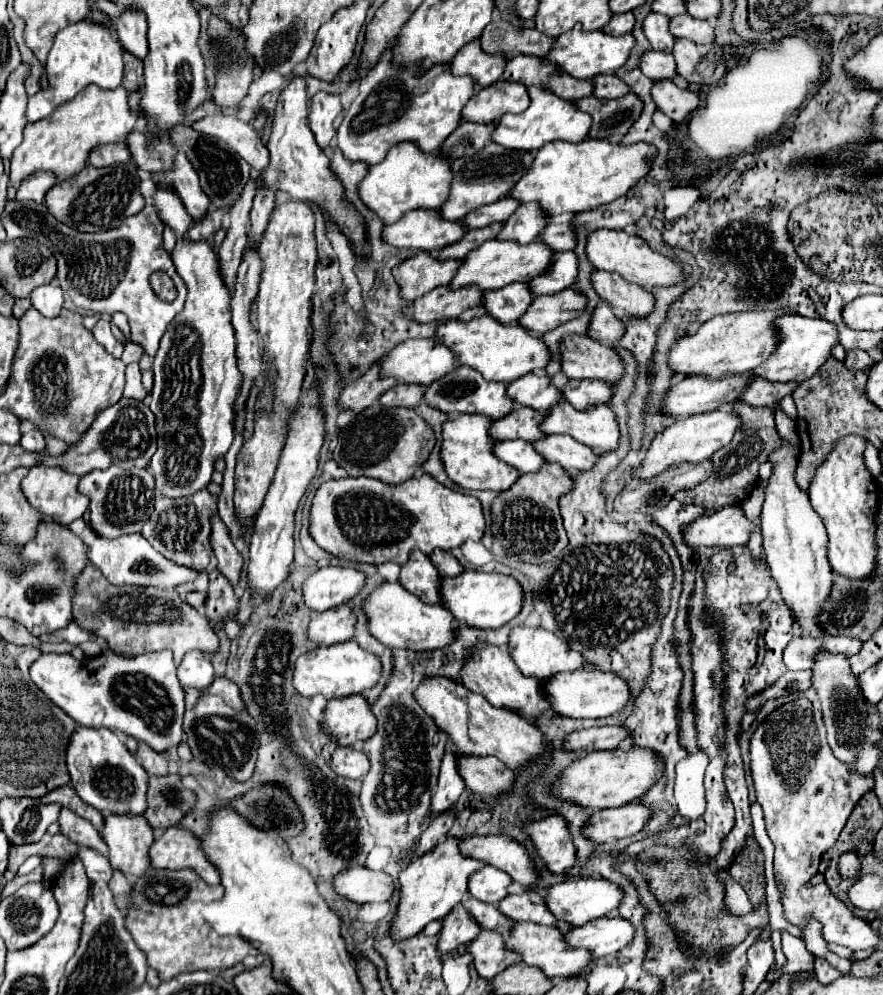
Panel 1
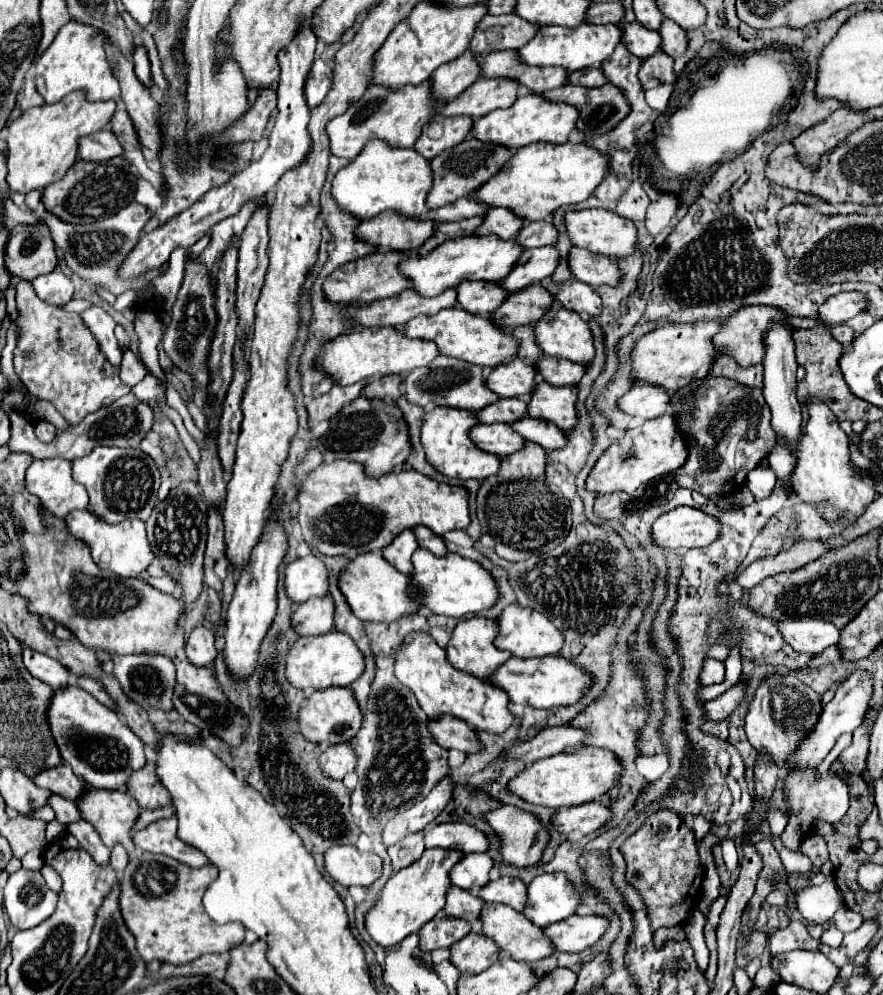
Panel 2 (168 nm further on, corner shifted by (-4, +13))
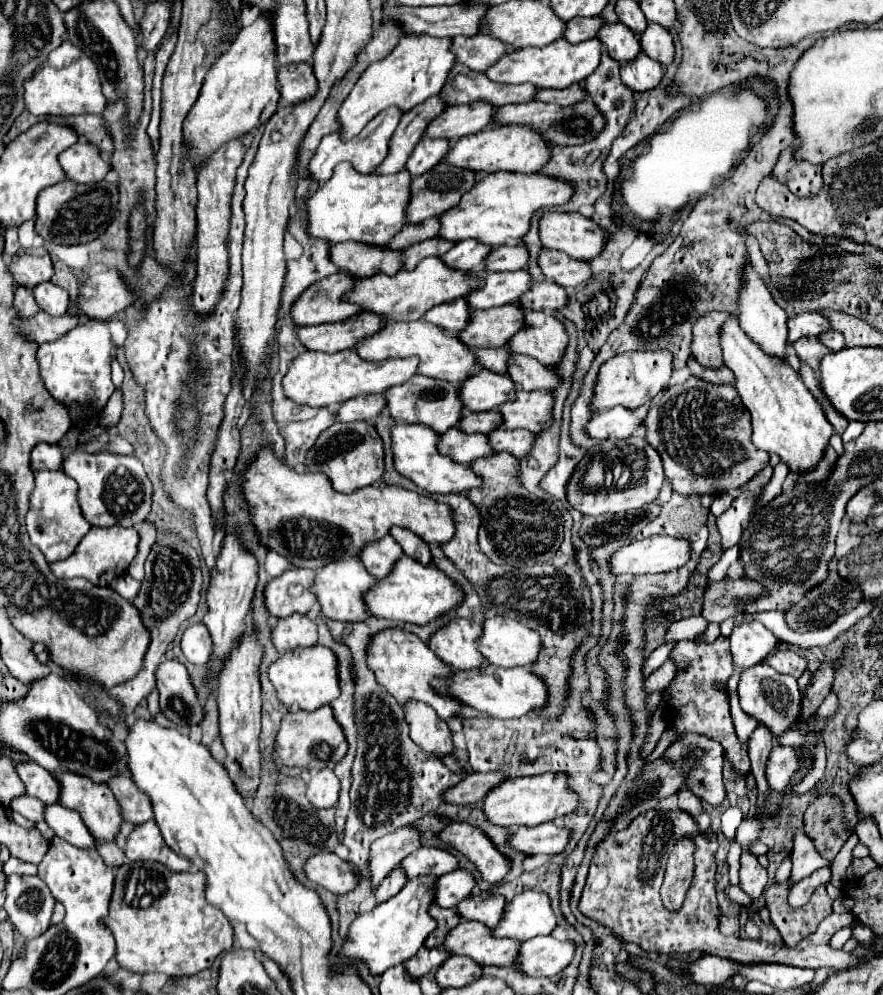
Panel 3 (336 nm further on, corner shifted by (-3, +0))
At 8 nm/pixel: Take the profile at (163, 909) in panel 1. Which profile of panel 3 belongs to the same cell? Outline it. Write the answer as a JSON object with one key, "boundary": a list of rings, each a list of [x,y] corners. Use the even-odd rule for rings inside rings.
{"boundary":[[[125,860],[115,870],[113,896],[109,902],[109,914],[101,920],[115,938],[117,962],[137,974],[163,972],[167,976],[191,976],[211,968],[217,956],[231,950],[233,928],[217,908],[205,900],[205,874],[203,872],[171,872],[159,862],[131,862]]]}

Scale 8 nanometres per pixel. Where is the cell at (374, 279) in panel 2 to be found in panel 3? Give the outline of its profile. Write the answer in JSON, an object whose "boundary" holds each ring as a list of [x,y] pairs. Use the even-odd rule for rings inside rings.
{"boundary":[[[345,272],[331,274],[311,284],[291,306],[291,318],[299,326],[337,322],[359,312],[355,304],[343,302],[343,294],[353,288],[353,278]]]}

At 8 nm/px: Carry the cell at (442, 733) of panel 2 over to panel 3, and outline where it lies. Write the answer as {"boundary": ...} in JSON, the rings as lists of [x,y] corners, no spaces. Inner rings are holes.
{"boundary":[[[405,702],[405,720],[409,724],[411,740],[429,754],[447,756],[453,752],[451,730],[445,720],[437,716],[433,708],[423,702]]]}

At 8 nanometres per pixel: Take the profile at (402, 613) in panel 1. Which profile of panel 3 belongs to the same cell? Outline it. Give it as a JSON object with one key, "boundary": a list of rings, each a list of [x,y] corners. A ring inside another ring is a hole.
{"boundary":[[[337,560],[315,572],[311,592],[317,596],[323,616],[339,622],[359,622],[369,618],[369,612],[363,602],[363,594],[375,584],[377,584],[377,578],[373,578],[359,560]]]}

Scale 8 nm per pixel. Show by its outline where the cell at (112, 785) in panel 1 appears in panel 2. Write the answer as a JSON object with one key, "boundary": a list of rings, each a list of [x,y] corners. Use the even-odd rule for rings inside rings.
{"boundary":[[[70,685],[54,693],[50,701],[50,729],[62,753],[66,765],[82,777],[94,789],[110,789],[118,791],[126,787],[126,779],[146,765],[144,743],[120,721],[120,717],[98,703],[84,689]]]}

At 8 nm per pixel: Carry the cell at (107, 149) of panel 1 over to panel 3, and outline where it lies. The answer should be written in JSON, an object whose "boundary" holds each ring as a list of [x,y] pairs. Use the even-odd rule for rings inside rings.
{"boundary":[[[79,140],[59,156],[59,164],[67,176],[67,180],[75,180],[75,184],[93,184],[101,182],[105,174],[111,170],[109,162],[105,162],[97,148],[87,140]]]}

